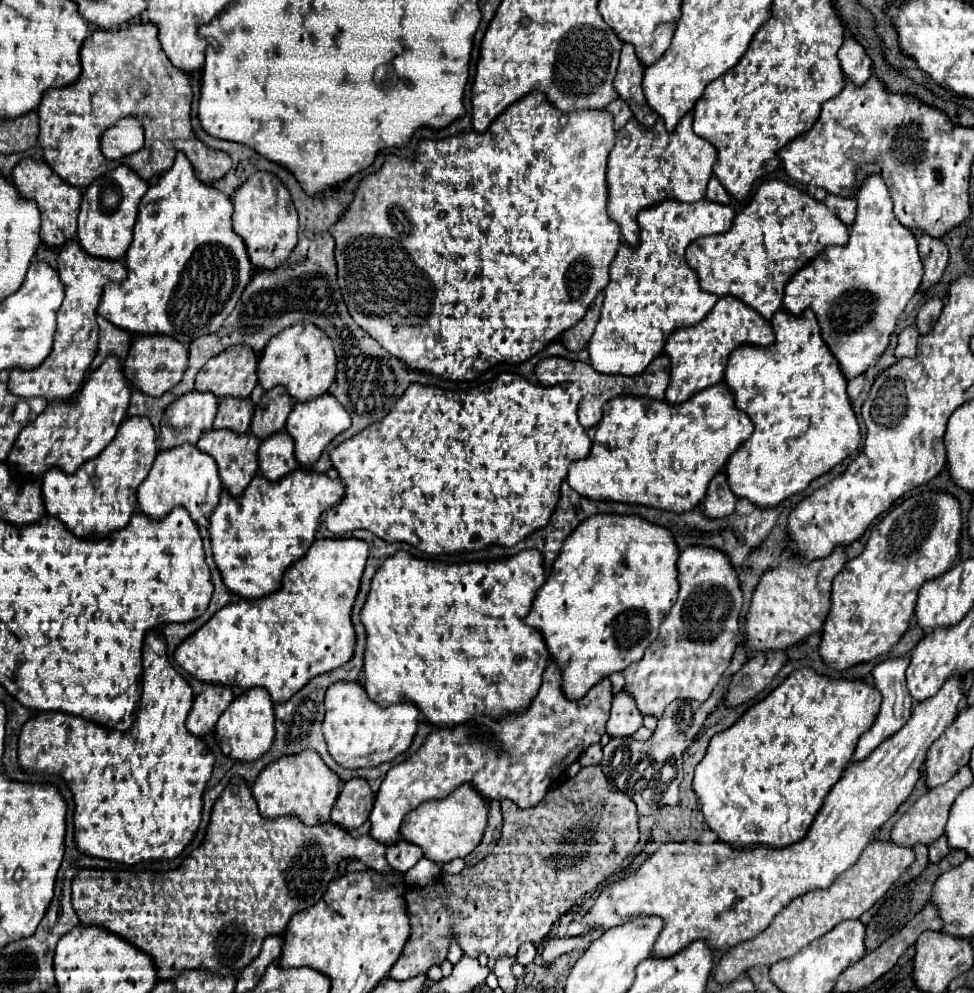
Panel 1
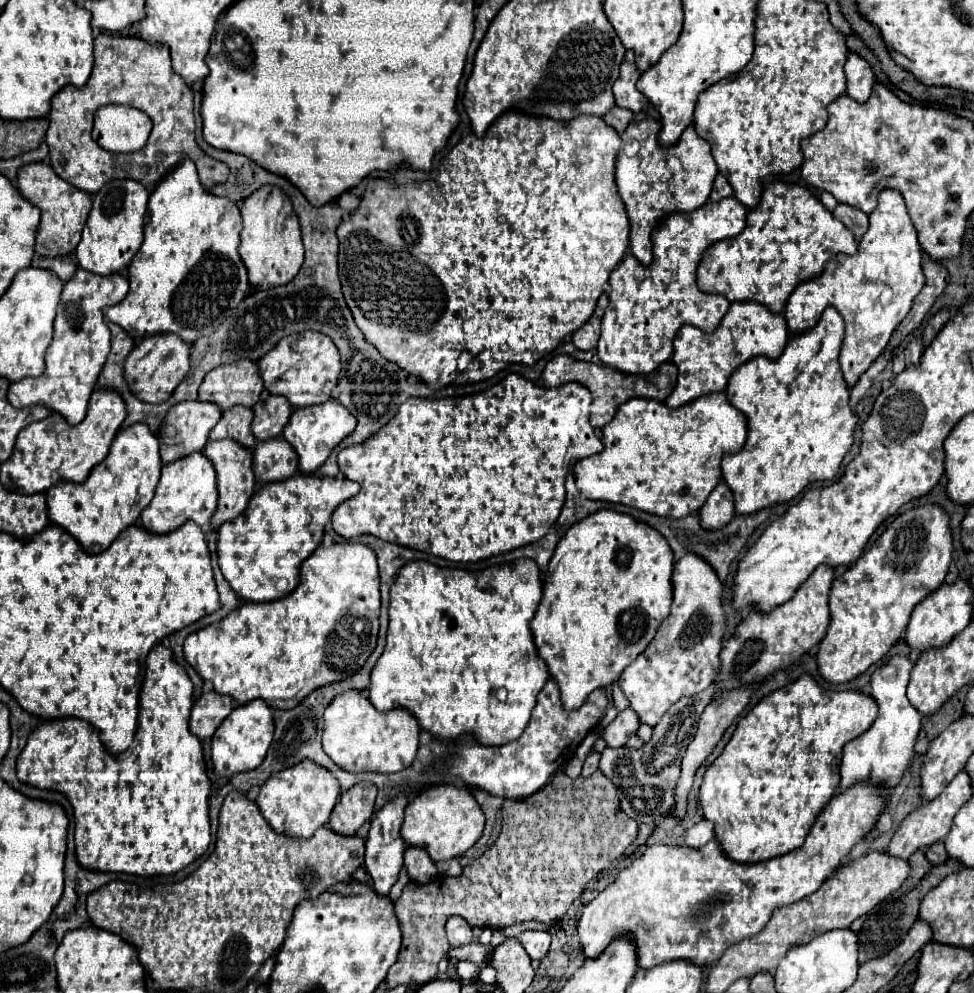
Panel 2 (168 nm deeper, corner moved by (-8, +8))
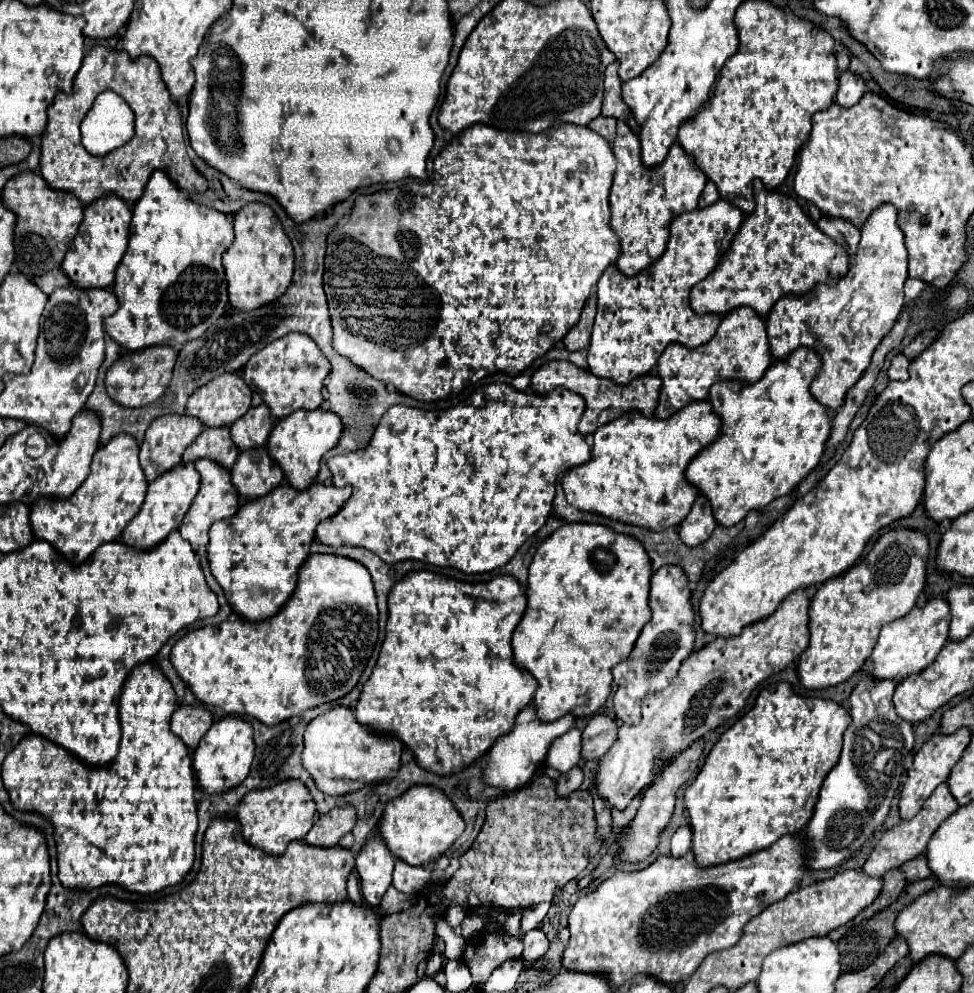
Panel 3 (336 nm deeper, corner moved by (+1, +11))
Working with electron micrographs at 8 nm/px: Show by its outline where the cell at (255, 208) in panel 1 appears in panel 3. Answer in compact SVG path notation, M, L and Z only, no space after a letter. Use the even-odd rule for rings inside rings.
M246 203L234 215L234 233L234 243L222 257L228 275L230 305L240 311L250 311L278 299L288 289L294 271L294 249L280 219L266 203Z

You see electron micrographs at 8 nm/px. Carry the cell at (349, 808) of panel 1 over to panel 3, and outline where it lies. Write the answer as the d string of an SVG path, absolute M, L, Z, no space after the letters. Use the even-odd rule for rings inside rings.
M352 805L336 807L326 815L320 815L304 841L308 845L338 845L340 837L350 833L356 825L356 809Z

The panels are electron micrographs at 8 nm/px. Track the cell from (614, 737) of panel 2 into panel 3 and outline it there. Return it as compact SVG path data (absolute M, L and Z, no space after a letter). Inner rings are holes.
M594 715L582 733L582 757L600 759L618 737L618 725L608 715Z

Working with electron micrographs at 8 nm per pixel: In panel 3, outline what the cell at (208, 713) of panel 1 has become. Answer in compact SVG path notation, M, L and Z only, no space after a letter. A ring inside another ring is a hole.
M180 705L172 715L172 733L176 733L190 749L196 749L212 721L212 713L204 705Z

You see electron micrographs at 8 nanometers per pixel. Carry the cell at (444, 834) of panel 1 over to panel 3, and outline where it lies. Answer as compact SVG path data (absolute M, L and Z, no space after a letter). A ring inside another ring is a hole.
M414 785L400 797L392 799L380 819L380 835L386 839L394 857L412 865L426 865L436 861L444 851L464 833L464 819L456 805L444 797L444 791L430 785Z

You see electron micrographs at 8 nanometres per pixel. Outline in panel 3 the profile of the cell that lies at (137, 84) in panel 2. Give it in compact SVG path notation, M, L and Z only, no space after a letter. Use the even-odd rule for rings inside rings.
M94 45L86 53L84 63L76 73L74 91L70 95L58 91L52 105L48 107L48 125L42 133L40 175L52 189L68 191L84 205L102 193L116 193L122 199L128 199L128 203L134 203L142 195L154 169L166 171L168 177L172 177L174 183L178 183L178 187L188 193L202 193L208 189L206 177L198 173L186 153L182 115L162 81L156 59L148 55L132 59L126 51ZM102 91L114 91L130 105L136 115L136 133L124 147L104 157L96 157L90 155L80 143L80 121Z

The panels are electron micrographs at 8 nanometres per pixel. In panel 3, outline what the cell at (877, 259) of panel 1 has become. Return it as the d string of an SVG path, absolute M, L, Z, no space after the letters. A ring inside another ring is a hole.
M884 203L884 205L876 207L870 213L870 217L866 219L866 223L862 225L862 239L860 239L858 251L856 251L856 255L850 263L850 269L844 277L840 277L838 281L818 283L812 291L808 291L804 295L784 295L772 307L772 311L766 319L772 355L776 359L782 359L798 347L818 349L818 353L822 357L822 371L818 373L810 391L812 391L814 399L826 403L826 407L830 407L834 411L844 401L846 391L860 379L864 369L870 365L870 357L872 357L876 345L880 343L880 339L896 323L896 319L904 307L904 281L906 279L908 279L908 255L906 255L906 247L904 247L904 233L898 227L898 211L892 203ZM860 309L866 309L870 315L862 323L860 331L854 333L850 323L852 323L852 317L856 315L856 311L860 311Z

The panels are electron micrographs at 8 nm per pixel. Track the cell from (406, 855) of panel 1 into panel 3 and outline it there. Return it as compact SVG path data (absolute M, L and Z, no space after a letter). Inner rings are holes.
M398 859L396 867L394 867L392 885L402 893L416 893L430 881L430 877L432 877L432 873L426 867L414 867L414 865L408 865L406 861Z

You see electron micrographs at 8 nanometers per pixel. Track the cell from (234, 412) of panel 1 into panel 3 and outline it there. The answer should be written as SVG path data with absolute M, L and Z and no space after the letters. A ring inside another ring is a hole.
M204 427L196 441L186 449L182 461L196 461L200 457L208 457L230 469L238 453L240 449L230 437L230 427Z

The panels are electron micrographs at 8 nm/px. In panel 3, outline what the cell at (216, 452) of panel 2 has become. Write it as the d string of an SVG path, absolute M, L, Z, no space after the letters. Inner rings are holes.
M196 459L196 469L200 473L200 491L188 511L188 515L184 517L184 523L180 525L180 535L190 541L190 545L194 547L194 551L200 551L202 547L208 545L208 529L212 523L220 521L220 519L228 519L232 517L238 507L240 507L240 495L236 493L236 487L232 485L230 479L230 471L220 467L220 463L214 463L212 459Z

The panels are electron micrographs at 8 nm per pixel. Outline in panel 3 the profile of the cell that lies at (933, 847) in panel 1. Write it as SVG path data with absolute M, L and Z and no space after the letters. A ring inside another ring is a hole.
M918 855L914 859L910 859L908 863L902 865L902 871L906 873L908 881L916 881L916 879L924 879L930 875L930 867L928 867L928 859L926 855Z

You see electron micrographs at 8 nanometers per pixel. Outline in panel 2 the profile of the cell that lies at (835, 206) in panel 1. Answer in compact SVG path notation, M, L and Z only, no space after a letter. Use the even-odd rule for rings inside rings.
M837 204L837 208L833 210L833 216L835 216L837 220L841 220L841 222L853 232L853 236L855 236L857 242L859 242L859 238L865 234L865 230L867 230L867 226L869 226L869 218L867 218L861 210L857 210L857 208L853 208L853 206Z

